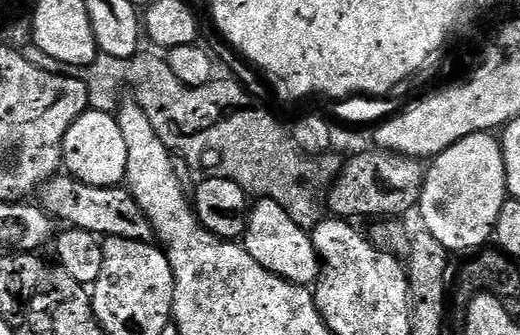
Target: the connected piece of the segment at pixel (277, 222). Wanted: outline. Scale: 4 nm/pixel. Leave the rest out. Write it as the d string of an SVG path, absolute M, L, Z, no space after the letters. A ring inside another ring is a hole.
M269 197L259 198L251 206L242 244L255 261L266 267L266 271L290 283L312 287L320 276L320 256L316 253L311 232L294 223L283 207Z

